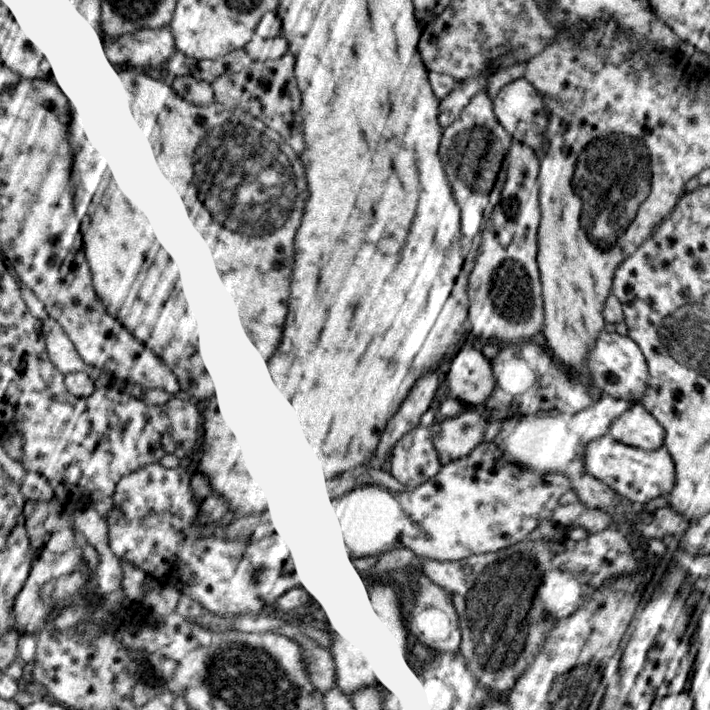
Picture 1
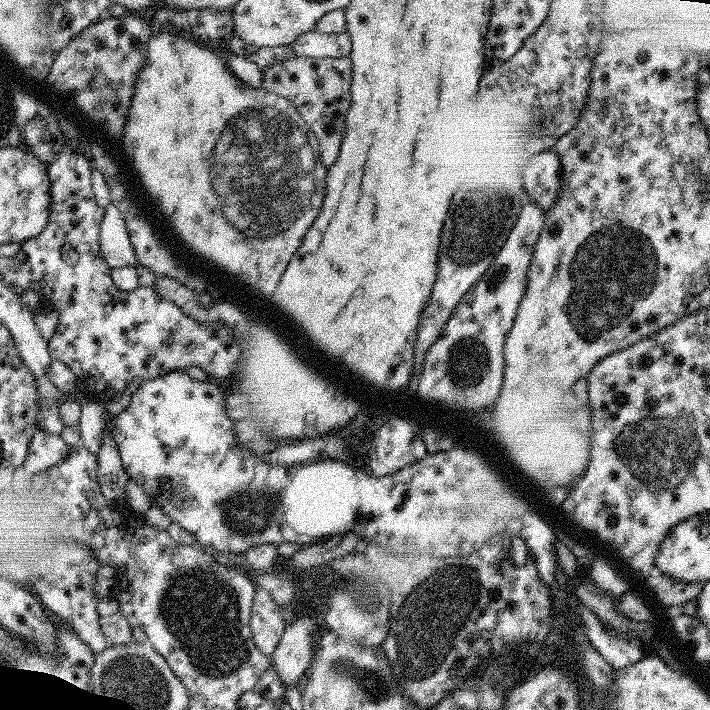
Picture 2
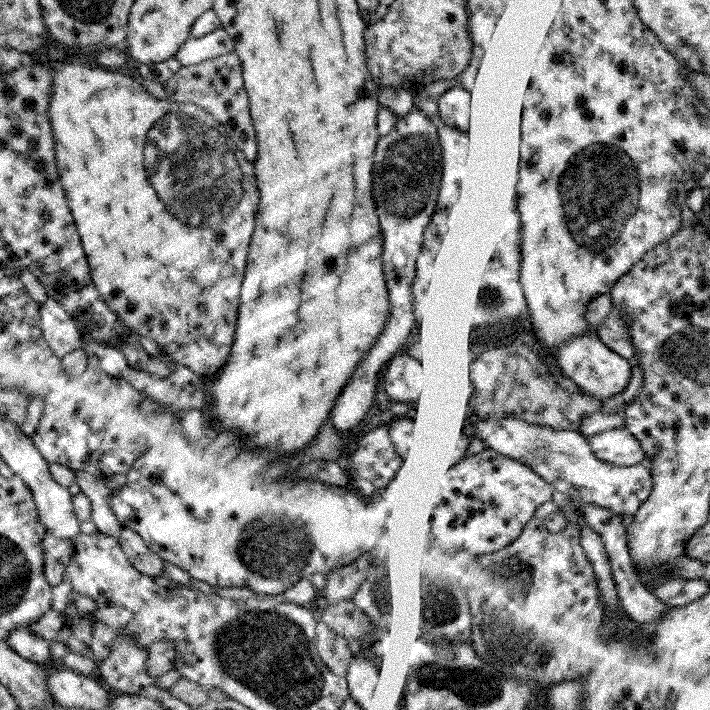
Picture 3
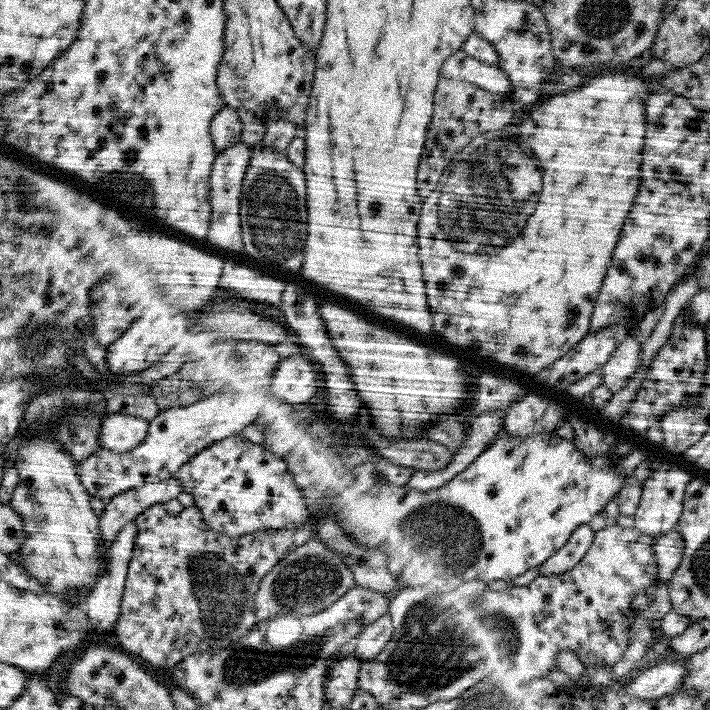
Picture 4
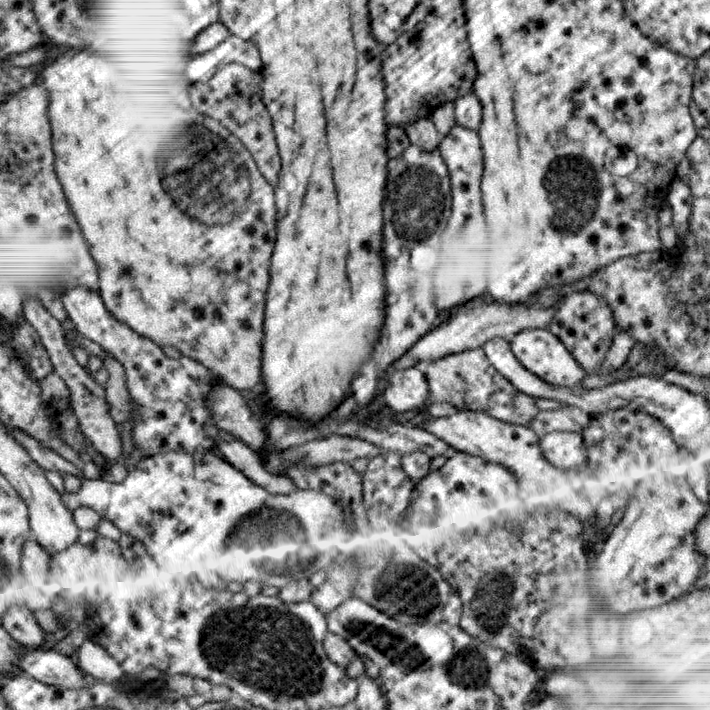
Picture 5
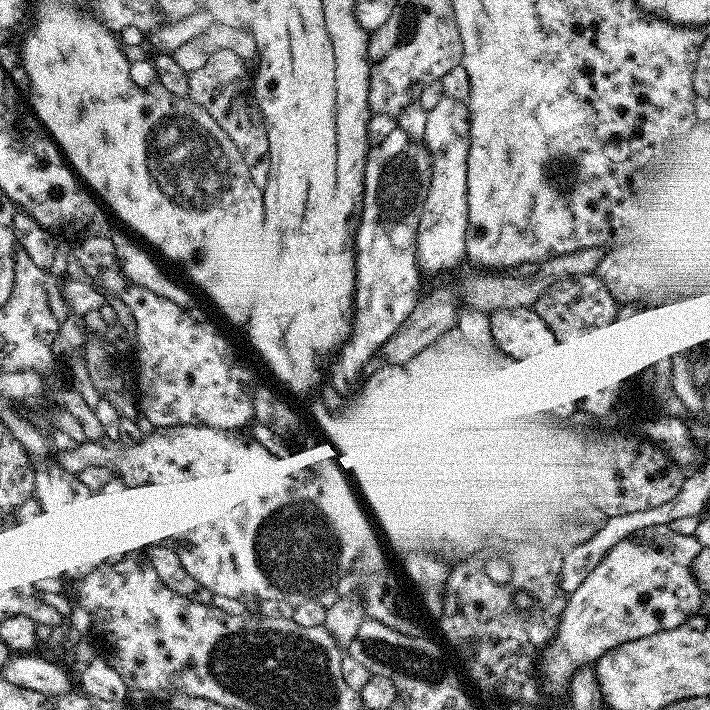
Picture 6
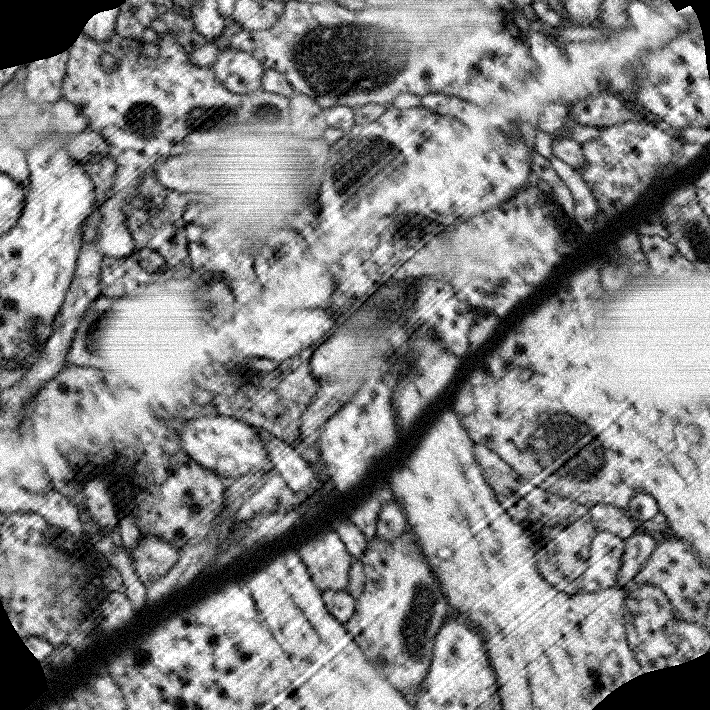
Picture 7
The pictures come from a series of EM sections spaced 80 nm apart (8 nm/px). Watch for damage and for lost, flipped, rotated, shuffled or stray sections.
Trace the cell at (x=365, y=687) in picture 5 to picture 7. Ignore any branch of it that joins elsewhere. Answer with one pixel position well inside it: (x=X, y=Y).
(x=207, y=19)

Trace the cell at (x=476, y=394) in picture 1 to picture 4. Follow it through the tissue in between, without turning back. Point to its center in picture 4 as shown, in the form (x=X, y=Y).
(x=295, y=379)

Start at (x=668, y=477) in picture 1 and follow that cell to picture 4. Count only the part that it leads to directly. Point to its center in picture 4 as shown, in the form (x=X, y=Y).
(x=172, y=437)

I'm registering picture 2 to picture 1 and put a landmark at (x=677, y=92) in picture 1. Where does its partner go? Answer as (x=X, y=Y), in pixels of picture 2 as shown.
(x=695, y=207)

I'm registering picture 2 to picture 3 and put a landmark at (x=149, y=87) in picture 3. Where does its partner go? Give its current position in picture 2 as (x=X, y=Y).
(x=244, y=68)

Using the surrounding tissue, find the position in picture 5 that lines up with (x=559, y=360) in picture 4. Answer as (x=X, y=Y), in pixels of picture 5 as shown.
(x=135, y=332)

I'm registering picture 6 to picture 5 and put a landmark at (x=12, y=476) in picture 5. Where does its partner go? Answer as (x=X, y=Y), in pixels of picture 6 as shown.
(x=18, y=429)

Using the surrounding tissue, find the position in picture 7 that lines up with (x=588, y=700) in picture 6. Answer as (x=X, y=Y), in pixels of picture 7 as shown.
(x=11, y=171)

